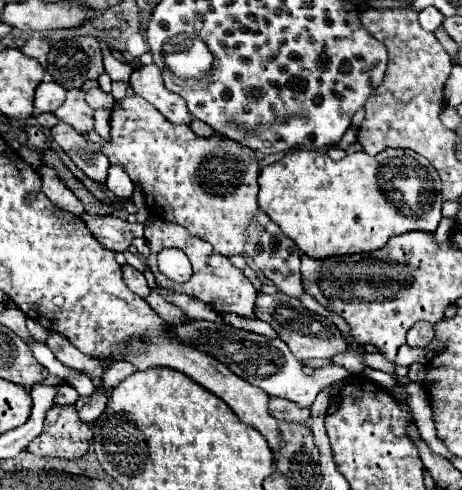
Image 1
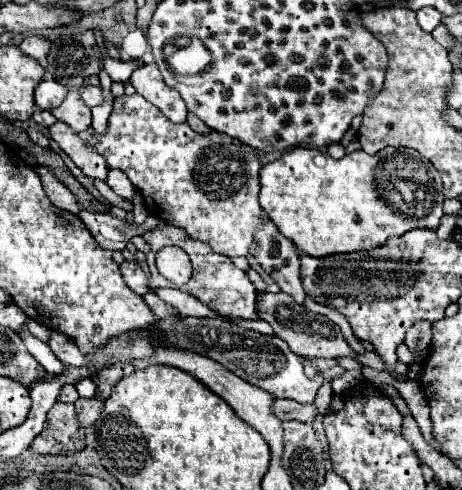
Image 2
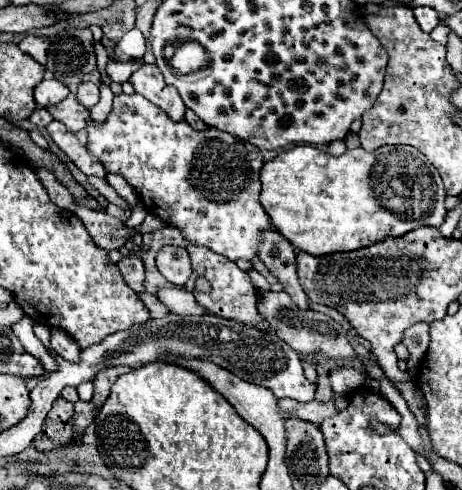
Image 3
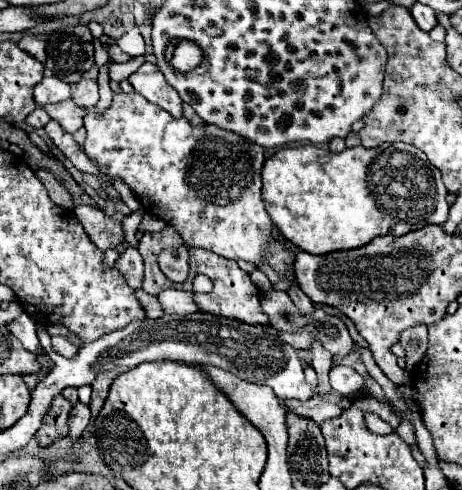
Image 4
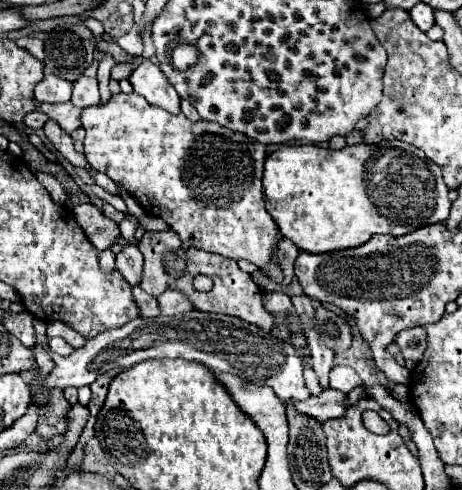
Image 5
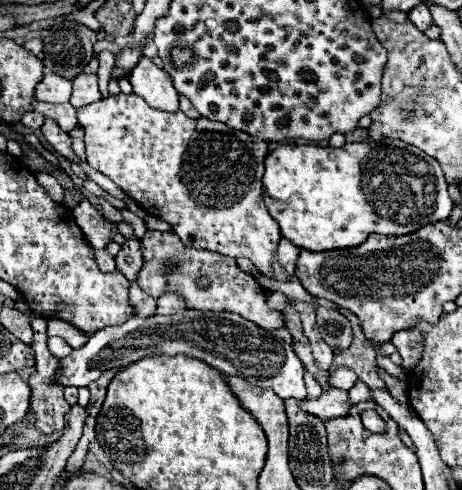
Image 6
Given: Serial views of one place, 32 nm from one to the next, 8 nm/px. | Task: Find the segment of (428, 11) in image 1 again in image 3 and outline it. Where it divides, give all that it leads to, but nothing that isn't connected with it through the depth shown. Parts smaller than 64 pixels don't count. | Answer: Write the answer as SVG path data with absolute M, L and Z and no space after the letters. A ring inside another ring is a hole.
M420 6L420 8L414 8L414 16L420 24L420 28L424 32L432 32L438 24L440 24L440 14L436 14L432 8L428 6Z

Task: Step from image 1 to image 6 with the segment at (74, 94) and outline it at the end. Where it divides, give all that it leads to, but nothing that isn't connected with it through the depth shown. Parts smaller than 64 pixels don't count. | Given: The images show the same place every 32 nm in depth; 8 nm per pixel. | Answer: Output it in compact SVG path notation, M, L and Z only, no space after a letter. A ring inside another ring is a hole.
M34 102L34 110L44 114L46 118L52 118L58 122L58 126L64 132L72 132L78 126L78 118L76 118L76 108L66 102L66 104L46 104L46 102Z

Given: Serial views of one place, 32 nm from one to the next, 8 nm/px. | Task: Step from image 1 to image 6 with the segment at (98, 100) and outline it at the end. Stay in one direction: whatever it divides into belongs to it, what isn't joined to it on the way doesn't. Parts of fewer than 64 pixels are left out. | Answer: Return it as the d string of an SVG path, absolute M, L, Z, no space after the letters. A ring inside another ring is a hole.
M80 74L72 80L72 84L74 84L74 92L72 92L70 104L74 108L80 108L80 106L86 106L86 104L92 104L92 102L100 100L100 90L98 90L96 76Z

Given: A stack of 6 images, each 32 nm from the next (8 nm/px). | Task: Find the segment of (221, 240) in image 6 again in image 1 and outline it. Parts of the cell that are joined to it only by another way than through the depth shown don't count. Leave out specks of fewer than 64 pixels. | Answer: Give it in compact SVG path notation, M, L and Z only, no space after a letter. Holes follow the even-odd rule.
M126 96L124 100L118 100L112 110L110 126L112 142L104 142L102 150L112 164L124 166L130 178L142 186L146 206L152 216L160 216L162 220L184 226L190 234L210 242L216 252L224 256L244 252L244 230L258 212L258 162L250 148L240 146L226 136L200 138L188 126L168 122L150 102L140 96Z

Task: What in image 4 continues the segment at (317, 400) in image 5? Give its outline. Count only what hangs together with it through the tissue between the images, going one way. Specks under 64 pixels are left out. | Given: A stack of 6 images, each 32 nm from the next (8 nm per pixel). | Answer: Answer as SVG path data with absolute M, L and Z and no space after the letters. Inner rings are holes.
M330 392L324 398L310 398L308 402L298 402L298 400L282 400L282 406L286 412L294 412L298 416L304 416L308 420L314 420L316 424L322 424L328 418L334 418L342 412L342 408L338 406L340 402L340 394L338 392Z

